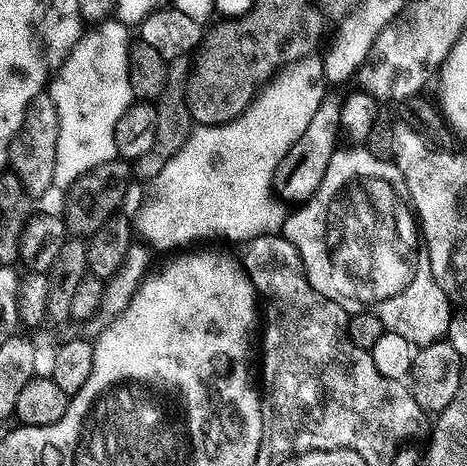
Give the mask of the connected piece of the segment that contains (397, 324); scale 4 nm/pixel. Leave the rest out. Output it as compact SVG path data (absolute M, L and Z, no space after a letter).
M327 184L323 186L319 200L308 199L299 210L289 215L281 230L297 250L298 261L305 273L305 278L313 290L328 299L335 300L351 314L372 312L381 317L386 331L399 333L412 344L428 344L446 337L451 312L449 312L450 295L433 279L431 264L423 257L423 239L419 233L419 223L414 211L405 213L403 208L379 208L377 222L369 224L367 216L359 220L329 220L329 242L327 242L327 220L323 212L327 210Z

